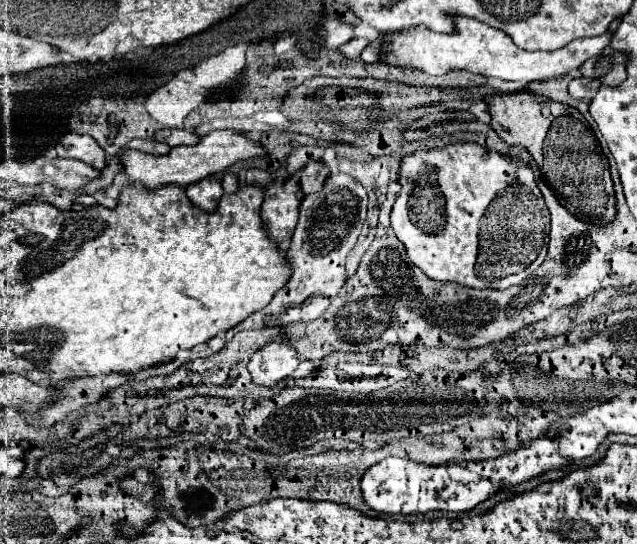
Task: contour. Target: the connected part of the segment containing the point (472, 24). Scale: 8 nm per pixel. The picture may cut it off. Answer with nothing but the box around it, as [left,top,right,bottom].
[382,16,610,82]

